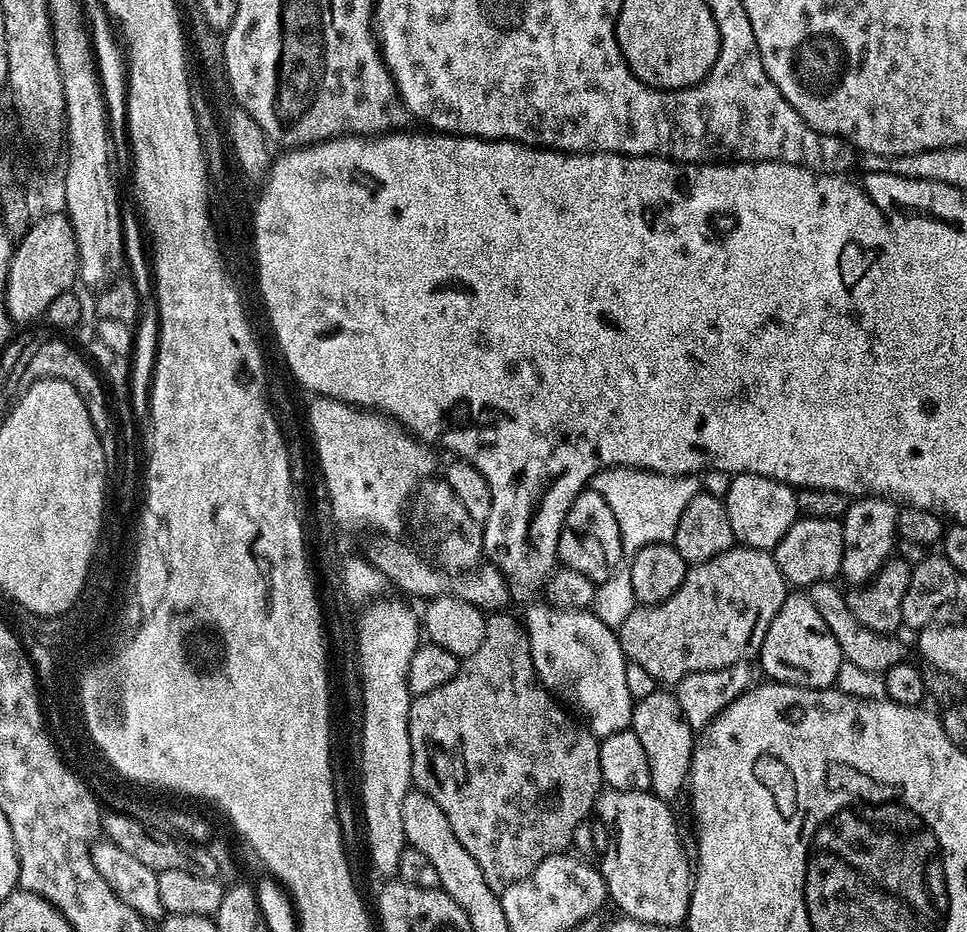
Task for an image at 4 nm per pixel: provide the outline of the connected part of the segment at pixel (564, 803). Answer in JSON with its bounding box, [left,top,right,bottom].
[408,610,602,894]

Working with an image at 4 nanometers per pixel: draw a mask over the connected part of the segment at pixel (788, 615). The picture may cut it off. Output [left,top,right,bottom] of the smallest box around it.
[758,594,845,688]

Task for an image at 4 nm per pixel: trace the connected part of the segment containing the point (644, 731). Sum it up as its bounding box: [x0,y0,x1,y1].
[631,690,694,802]

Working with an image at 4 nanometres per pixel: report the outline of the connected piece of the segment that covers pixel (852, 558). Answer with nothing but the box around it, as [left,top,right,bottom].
[840,496,898,586]

